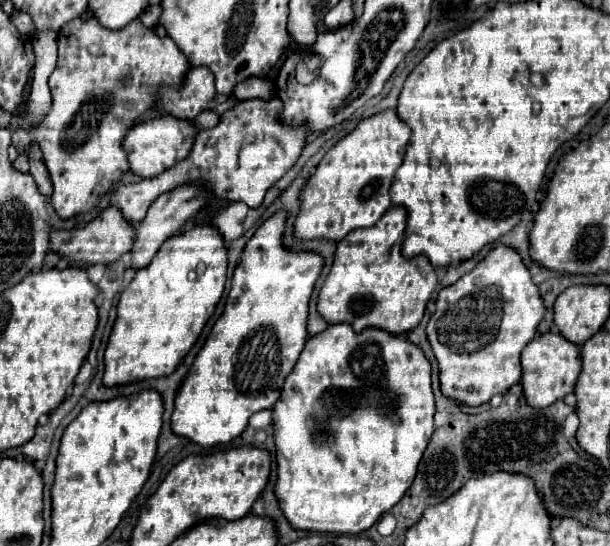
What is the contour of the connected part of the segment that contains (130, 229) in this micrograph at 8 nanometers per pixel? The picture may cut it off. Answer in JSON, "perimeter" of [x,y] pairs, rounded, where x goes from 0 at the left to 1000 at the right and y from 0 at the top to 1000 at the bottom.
{"perimeter":[[[192,377],[172,381],[156,403],[143,407],[136,418],[126,421],[93,421],[84,429],[84,458],[103,465],[107,473],[116,473],[123,480],[139,484],[182,484],[198,473],[198,465],[211,462],[218,454],[225,429],[225,410],[211,407],[202,388]]]}

